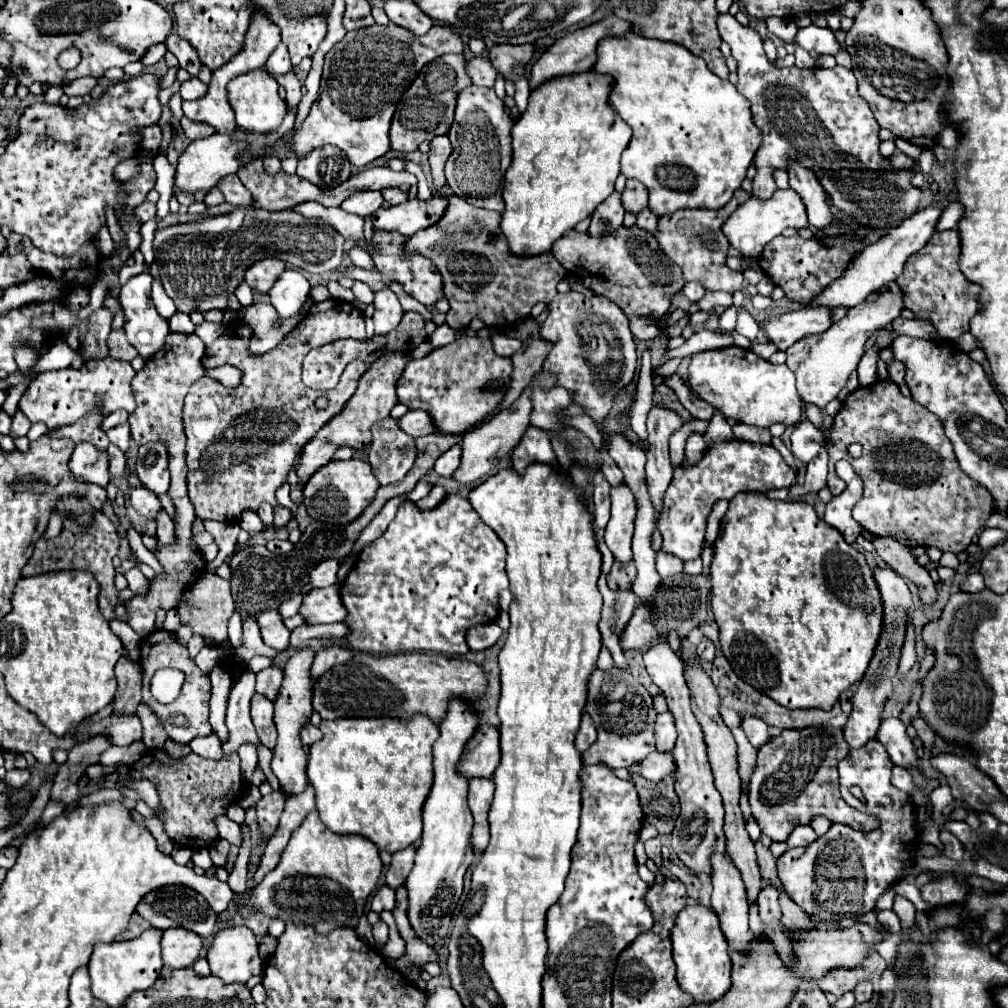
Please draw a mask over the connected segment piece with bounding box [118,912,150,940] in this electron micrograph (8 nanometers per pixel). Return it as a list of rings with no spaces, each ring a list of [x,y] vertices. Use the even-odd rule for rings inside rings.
[[[132,914],[132,918],[130,918],[130,922],[128,922],[128,928],[122,932],[122,934],[118,934],[118,940],[132,940],[132,938],[138,938],[144,930],[148,930],[150,928],[150,924],[140,916],[140,914]]]

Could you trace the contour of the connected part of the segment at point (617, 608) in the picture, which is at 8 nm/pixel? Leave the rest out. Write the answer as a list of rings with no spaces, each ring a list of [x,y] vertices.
[[[603,538],[598,539],[597,544],[602,554],[602,568],[598,588],[602,592],[603,598],[598,630],[602,634],[604,646],[610,650],[610,654],[614,658],[614,664],[618,668],[626,668],[628,662],[626,662],[622,646],[620,646],[620,636],[622,636],[622,630],[624,630],[626,622],[630,622],[630,618],[632,618],[632,612],[638,604],[638,596],[632,590],[614,591],[608,588],[605,580],[605,559],[614,558]]]

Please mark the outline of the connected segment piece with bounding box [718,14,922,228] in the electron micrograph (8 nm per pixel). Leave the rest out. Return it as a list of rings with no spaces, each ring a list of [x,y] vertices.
[[[718,14],[718,32],[722,40],[730,44],[732,56],[738,60],[738,92],[750,100],[754,124],[762,132],[762,146],[754,158],[758,172],[752,180],[752,196],[762,200],[770,198],[776,190],[772,172],[776,168],[786,170],[788,158],[796,158],[818,176],[822,188],[832,196],[832,204],[860,226],[886,228],[918,210],[922,196],[918,188],[908,184],[908,188],[902,190],[888,182],[888,176],[906,178],[908,172],[896,174],[888,162],[884,162],[878,150],[880,126],[868,102],[858,96],[852,70],[844,66],[830,70],[798,70],[792,66],[778,70],[768,62],[758,32],[738,24],[730,14]]]

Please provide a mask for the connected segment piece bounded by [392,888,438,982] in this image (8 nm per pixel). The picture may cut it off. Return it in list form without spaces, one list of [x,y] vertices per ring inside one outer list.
[[[398,888],[396,890],[396,908],[394,908],[392,914],[394,914],[394,920],[396,920],[398,932],[406,942],[406,952],[404,952],[402,958],[396,960],[396,968],[410,982],[418,982],[420,974],[422,974],[422,966],[426,962],[436,962],[438,952],[414,934],[414,928],[410,926],[408,916],[406,916],[406,908],[408,908],[408,892],[406,892],[406,888]]]

